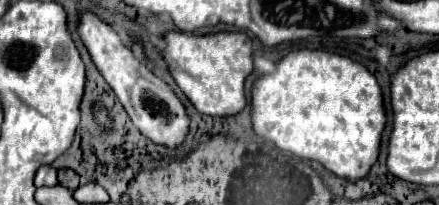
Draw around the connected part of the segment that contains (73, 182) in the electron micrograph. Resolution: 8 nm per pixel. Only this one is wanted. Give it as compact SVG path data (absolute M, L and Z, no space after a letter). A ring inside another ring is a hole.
M60 169L58 171L58 183L64 185L66 189L76 189L80 185L80 177L72 169Z

